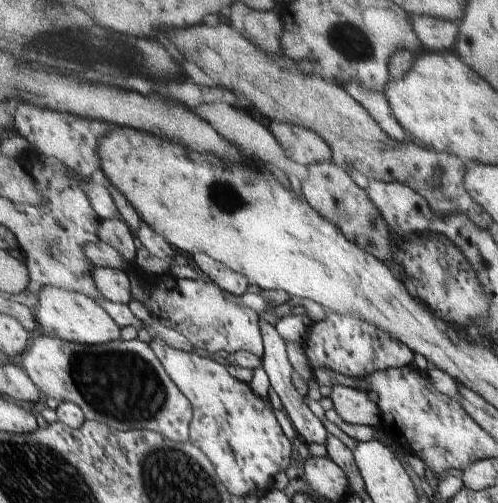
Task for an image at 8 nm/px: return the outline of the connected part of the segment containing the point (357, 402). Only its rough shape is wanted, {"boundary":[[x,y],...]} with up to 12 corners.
{"boundary":[[334,385],[338,415],[352,424],[382,426],[368,390]]}

